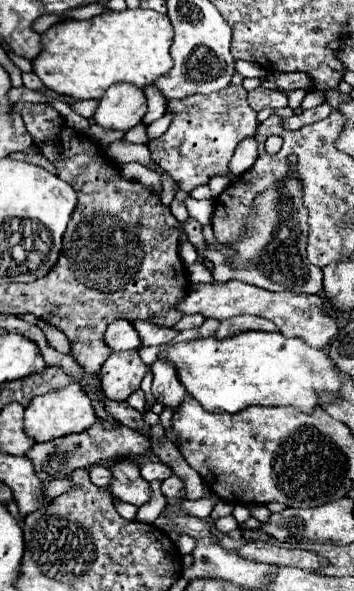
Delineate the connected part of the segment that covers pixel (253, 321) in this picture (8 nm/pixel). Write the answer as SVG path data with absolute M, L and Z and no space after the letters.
M234 316L234 318L226 318L220 322L220 328L216 330L218 338L226 338L230 334L238 334L238 332L248 332L248 330L260 330L260 332L276 332L278 328L274 326L274 322L260 318L260 316Z

